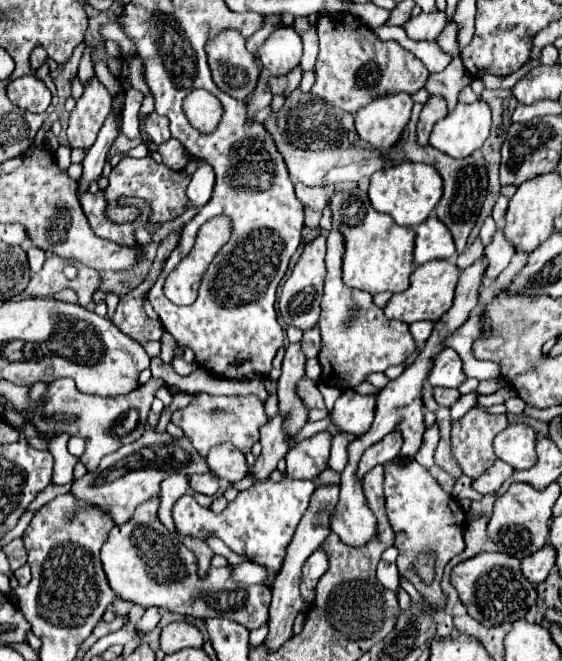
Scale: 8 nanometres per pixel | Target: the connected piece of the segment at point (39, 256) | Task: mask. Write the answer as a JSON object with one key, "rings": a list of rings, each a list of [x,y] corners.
{"rings":[[[30,247],[28,251],[28,263],[30,263],[30,269],[36,273],[42,269],[42,263],[44,263],[44,251],[38,249],[38,247]]]}

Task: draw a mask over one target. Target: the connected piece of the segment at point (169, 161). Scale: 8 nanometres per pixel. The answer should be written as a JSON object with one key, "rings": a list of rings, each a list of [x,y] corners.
{"rings":[[[170,139],[170,141],[162,143],[160,147],[156,147],[156,143],[150,143],[150,147],[152,147],[152,151],[158,149],[160,155],[162,155],[162,161],[166,165],[170,165],[172,169],[184,169],[188,165],[188,161],[190,161],[188,155],[186,155],[186,149],[176,139]]]}

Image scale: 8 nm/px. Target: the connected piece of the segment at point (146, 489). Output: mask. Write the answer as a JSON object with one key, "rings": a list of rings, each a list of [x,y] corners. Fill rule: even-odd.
{"rings":[[[148,427],[138,441],[130,445],[122,445],[122,449],[118,449],[116,453],[106,455],[96,471],[86,473],[82,479],[76,479],[72,483],[72,493],[82,501],[102,505],[104,509],[110,511],[116,525],[124,525],[126,521],[130,521],[138,505],[160,497],[160,483],[172,473],[190,475],[190,473],[208,473],[208,471],[210,467],[206,459],[190,445],[186,437],[174,439],[168,433],[158,435],[154,433],[152,427]]]}

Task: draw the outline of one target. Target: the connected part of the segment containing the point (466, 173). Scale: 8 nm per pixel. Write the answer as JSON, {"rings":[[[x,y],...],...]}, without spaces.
{"rings":[[[414,105],[412,109],[412,117],[410,117],[410,125],[406,127],[406,137],[402,137],[398,145],[394,149],[388,151],[388,159],[400,163],[400,161],[420,161],[420,163],[428,163],[434,165],[438,169],[438,173],[444,179],[444,193],[440,203],[436,205],[436,215],[438,219],[452,231],[454,235],[454,243],[456,243],[456,251],[462,253],[468,241],[468,235],[472,231],[472,227],[476,225],[478,213],[482,209],[482,203],[486,199],[486,189],[488,189],[488,171],[486,171],[486,159],[484,157],[464,157],[464,159],[452,159],[446,153],[438,153],[438,149],[432,149],[430,145],[420,147],[416,145],[416,121],[420,115],[422,105]]]}

